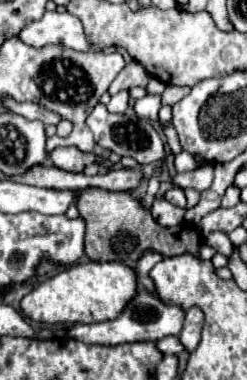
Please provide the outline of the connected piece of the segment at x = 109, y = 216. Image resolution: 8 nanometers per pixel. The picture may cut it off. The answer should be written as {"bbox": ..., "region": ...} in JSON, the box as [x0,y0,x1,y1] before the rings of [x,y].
{"bbox":[78,188,202,266],"region":[[[100,188],[82,190],[78,196],[78,212],[86,222],[86,256],[94,262],[122,262],[136,266],[146,252],[158,252],[164,258],[192,254],[200,258],[202,234],[192,222],[162,228],[146,206],[130,192],[108,192]]]}

